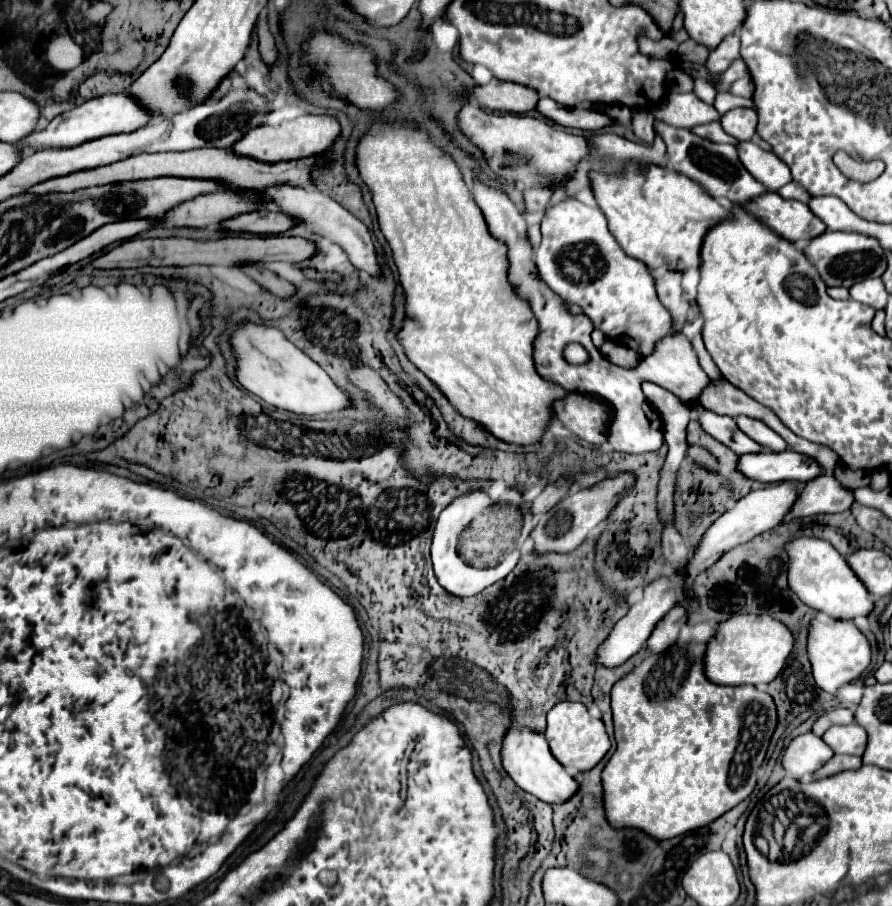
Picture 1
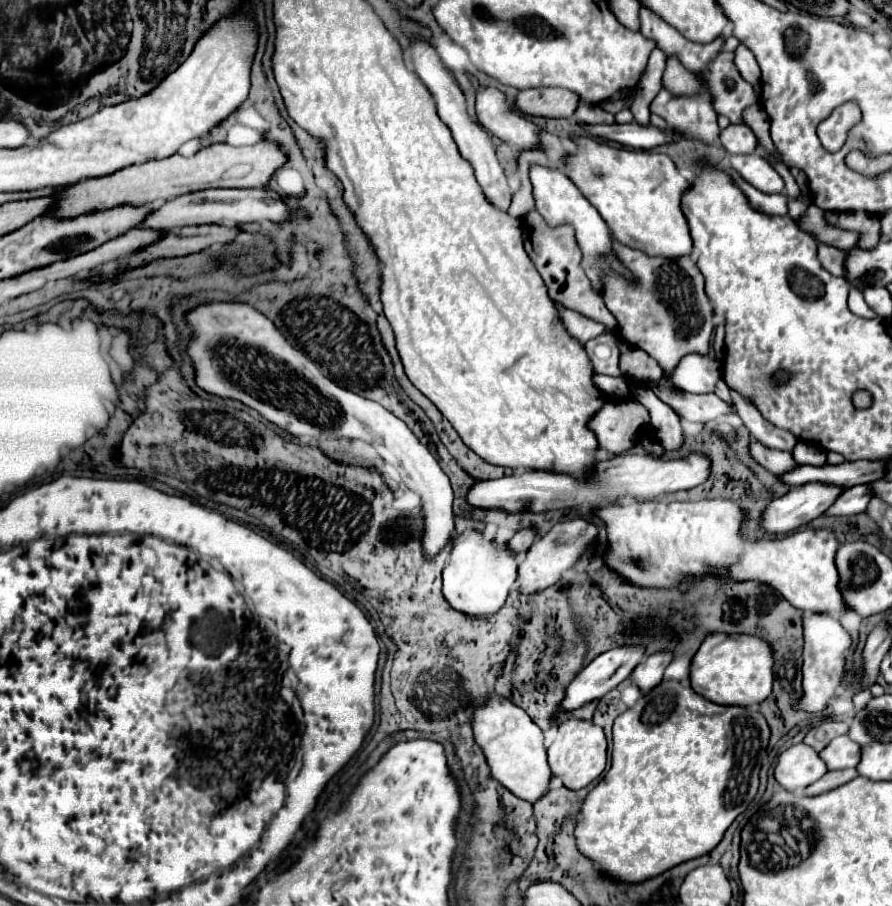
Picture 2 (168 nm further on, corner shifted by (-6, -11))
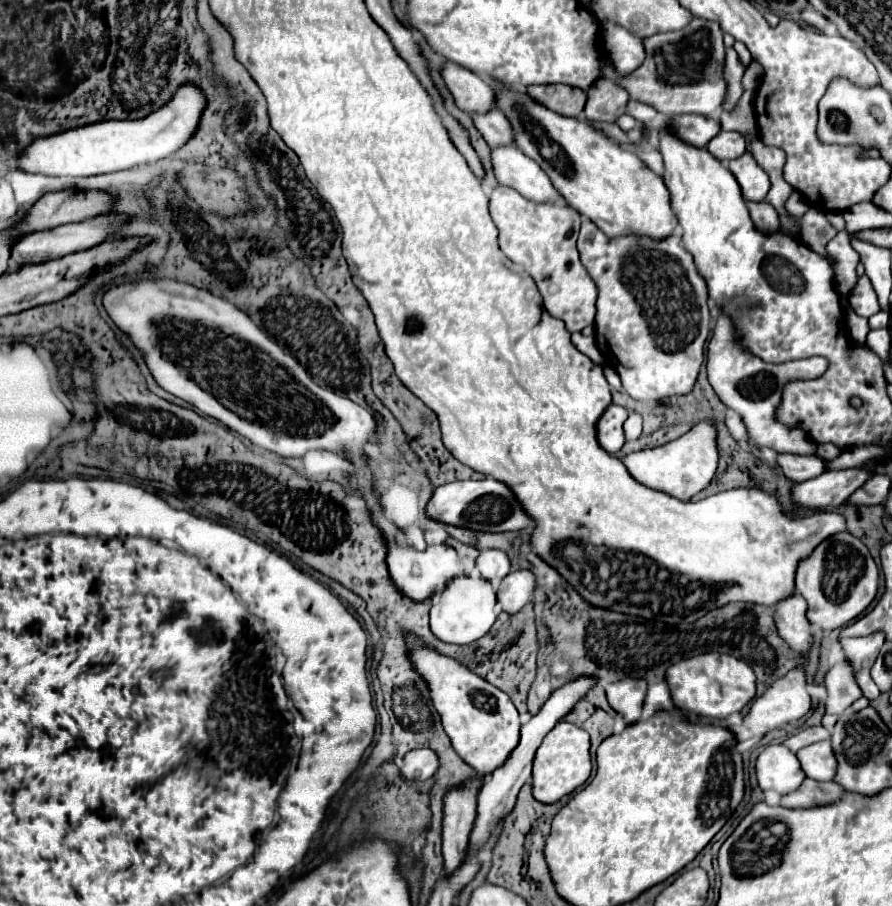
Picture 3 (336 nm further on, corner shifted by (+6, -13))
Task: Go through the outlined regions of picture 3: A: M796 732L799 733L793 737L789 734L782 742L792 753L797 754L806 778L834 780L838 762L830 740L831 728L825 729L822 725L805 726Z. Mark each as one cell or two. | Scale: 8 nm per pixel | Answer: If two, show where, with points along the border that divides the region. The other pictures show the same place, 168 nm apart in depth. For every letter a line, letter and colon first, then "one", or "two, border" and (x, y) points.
A: two, border (829, 740), (823, 739), (808, 744), (797, 753)

